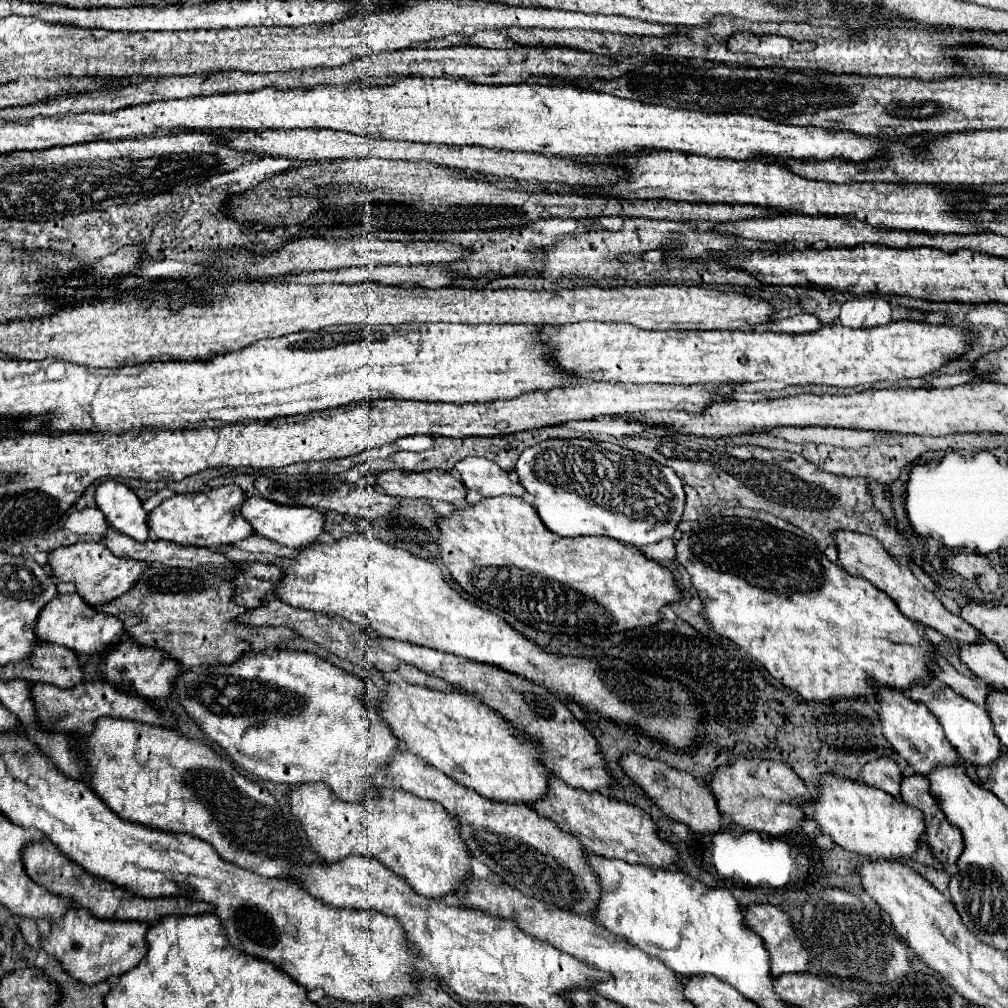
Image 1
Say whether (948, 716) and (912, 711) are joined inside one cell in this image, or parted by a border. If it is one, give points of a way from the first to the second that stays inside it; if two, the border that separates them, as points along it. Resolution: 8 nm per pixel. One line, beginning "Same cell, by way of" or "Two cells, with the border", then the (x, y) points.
Two cells, with the border (908, 693), (913, 700), (922, 702), (927, 706), (936, 716), (940, 727), (943, 727), (945, 738), (969, 764), (976, 766)

